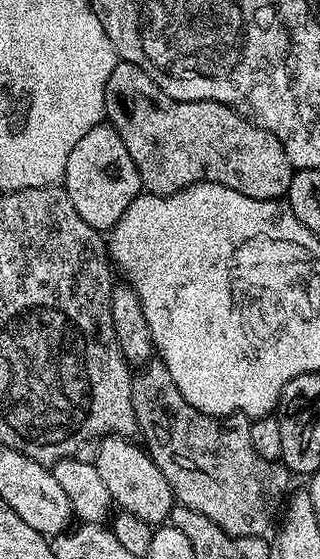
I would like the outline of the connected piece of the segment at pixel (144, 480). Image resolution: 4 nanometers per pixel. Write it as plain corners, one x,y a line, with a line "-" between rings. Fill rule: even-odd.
107,435
99,442
94,458
96,473
100,473
104,486
108,488
113,506
140,517
140,521
151,525
162,525
169,520
176,500
164,473
160,473
145,446
134,444
133,438
124,435
-
138,446
138,447
137,447

